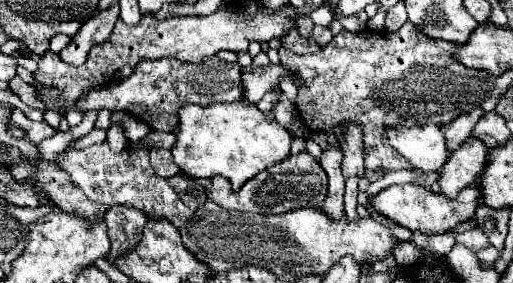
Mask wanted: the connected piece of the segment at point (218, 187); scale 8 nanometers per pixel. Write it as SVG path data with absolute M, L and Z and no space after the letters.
M300 152L296 156L288 156L276 166L266 168L252 180L248 180L238 192L230 190L230 182L222 176L210 178L210 188L206 188L208 200L220 204L224 210L242 210L252 214L284 214L296 208L320 208L328 190L326 172L322 166L308 154Z

